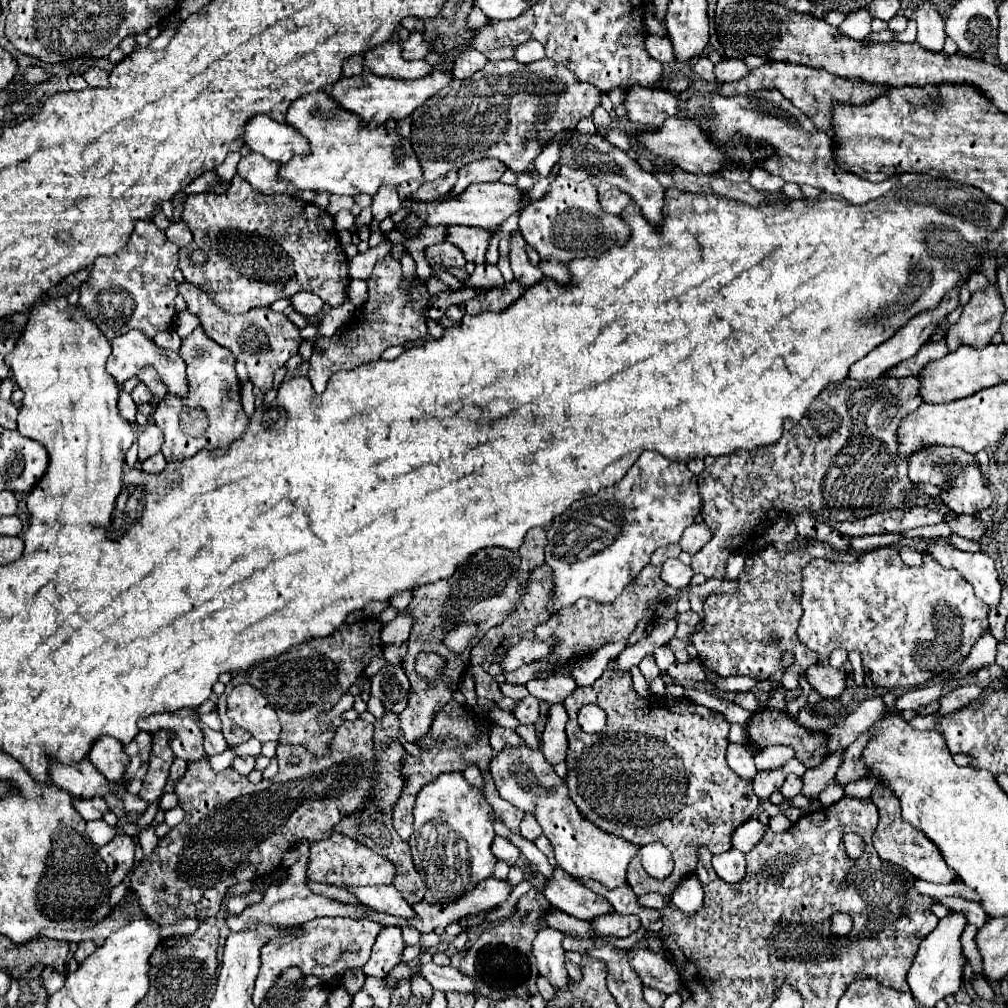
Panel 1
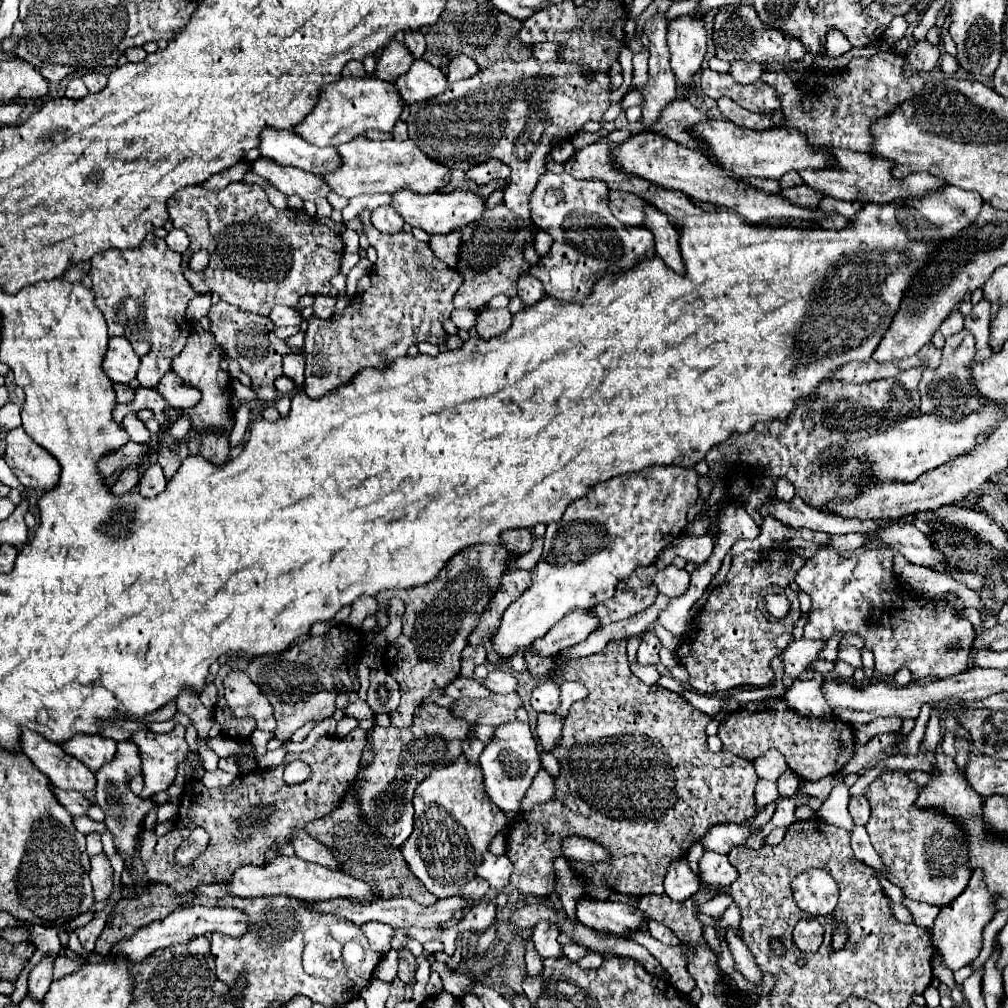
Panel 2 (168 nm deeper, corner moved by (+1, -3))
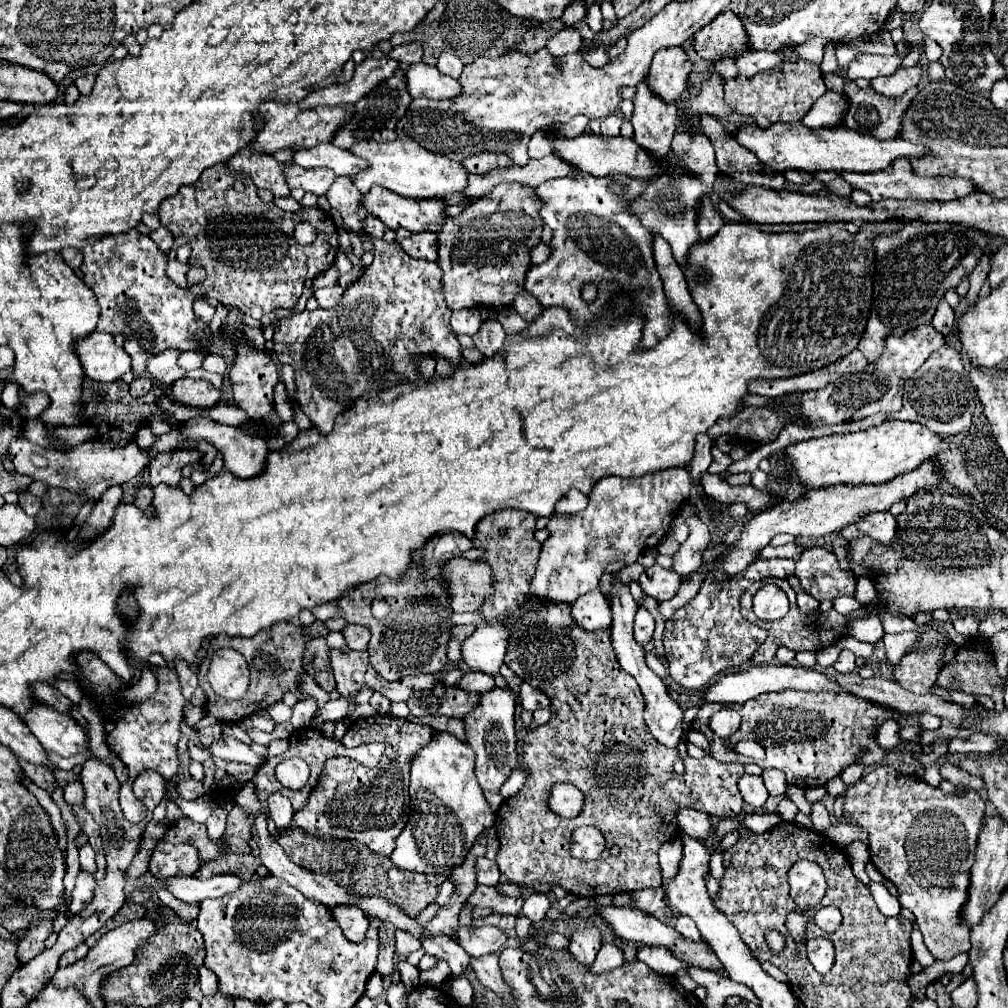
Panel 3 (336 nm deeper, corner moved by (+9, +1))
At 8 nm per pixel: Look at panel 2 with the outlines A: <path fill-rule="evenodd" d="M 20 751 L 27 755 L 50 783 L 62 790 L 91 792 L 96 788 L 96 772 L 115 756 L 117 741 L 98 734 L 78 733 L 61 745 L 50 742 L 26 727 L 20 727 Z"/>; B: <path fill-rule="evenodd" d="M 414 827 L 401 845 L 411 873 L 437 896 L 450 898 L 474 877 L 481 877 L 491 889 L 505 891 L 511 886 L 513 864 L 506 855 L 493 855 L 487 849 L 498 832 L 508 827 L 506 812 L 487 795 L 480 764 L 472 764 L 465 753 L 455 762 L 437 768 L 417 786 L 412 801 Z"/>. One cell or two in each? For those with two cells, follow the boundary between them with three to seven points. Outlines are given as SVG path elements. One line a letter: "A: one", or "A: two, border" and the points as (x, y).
A: two, border (59, 747), (76, 757), (95, 773)
B: two, border (487, 851), (481, 856), (480, 864), (475, 869), (476, 876)

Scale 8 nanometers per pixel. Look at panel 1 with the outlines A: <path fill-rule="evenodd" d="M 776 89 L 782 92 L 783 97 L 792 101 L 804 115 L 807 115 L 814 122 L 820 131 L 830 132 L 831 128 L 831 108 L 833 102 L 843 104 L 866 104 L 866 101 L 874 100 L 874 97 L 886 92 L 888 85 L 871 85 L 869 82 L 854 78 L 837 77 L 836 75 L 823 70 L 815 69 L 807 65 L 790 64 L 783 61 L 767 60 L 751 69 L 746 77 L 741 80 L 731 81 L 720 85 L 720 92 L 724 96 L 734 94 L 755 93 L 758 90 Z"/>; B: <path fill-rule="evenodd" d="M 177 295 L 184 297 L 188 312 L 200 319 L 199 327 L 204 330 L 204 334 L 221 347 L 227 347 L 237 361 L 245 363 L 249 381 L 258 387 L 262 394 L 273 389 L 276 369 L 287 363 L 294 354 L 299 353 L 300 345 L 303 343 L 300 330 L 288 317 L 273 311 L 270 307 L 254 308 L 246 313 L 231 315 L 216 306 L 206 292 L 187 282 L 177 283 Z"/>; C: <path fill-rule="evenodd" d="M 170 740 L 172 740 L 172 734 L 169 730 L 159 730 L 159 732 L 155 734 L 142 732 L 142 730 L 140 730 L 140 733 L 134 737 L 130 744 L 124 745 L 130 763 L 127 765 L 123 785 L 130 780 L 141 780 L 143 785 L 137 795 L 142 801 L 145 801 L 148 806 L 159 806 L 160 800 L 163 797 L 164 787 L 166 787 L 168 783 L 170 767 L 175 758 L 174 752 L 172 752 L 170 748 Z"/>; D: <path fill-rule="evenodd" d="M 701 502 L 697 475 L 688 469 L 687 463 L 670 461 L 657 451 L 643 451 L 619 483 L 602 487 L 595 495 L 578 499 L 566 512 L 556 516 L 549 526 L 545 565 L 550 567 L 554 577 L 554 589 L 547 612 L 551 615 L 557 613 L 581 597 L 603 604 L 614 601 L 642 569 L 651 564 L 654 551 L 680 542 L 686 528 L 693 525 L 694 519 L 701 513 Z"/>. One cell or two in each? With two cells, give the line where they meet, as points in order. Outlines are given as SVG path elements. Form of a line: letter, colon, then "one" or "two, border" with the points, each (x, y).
A: one
B: one
C: two, border (153, 734), (149, 750), (149, 764), (141, 780)
D: one

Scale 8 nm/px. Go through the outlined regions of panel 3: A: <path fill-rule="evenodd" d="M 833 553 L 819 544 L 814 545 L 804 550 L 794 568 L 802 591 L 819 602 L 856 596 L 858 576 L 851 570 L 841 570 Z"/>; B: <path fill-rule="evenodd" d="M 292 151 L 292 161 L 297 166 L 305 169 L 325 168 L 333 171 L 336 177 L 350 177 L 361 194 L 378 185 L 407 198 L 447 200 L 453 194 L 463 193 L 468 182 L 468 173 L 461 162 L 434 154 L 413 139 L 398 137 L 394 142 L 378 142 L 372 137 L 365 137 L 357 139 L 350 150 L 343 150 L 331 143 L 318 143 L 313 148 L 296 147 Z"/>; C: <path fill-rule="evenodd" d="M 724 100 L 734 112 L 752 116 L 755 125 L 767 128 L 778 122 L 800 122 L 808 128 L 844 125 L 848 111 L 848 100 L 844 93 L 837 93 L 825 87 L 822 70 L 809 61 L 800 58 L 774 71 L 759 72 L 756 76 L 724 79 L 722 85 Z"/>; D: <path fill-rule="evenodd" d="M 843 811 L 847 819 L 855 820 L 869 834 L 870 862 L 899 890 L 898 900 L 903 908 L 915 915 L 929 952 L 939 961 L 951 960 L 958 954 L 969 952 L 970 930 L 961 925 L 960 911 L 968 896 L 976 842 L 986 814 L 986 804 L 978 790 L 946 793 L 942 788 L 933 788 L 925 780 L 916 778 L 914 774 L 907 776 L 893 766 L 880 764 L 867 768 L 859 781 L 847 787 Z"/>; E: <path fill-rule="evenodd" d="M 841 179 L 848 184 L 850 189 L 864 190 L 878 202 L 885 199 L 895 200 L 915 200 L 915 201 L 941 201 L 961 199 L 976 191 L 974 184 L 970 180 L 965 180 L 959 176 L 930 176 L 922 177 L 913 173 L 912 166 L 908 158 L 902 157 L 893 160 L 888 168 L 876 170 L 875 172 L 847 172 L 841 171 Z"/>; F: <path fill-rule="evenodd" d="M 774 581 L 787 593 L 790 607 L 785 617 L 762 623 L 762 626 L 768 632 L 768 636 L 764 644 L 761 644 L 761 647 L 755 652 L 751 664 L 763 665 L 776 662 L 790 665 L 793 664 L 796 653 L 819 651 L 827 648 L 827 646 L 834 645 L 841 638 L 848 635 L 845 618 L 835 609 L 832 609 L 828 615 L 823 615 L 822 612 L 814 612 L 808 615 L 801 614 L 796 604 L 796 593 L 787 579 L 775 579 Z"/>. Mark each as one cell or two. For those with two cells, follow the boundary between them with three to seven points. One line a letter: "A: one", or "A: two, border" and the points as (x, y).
A: one
B: two, border (350, 150), (352, 153), (363, 158), (367, 164), (349, 176)
C: two, border (827, 91), (811, 105), (801, 120)
D: one
E: one
F: two, border (795, 653), (789, 647), (781, 645), (775, 651), (773, 659), (775, 661)

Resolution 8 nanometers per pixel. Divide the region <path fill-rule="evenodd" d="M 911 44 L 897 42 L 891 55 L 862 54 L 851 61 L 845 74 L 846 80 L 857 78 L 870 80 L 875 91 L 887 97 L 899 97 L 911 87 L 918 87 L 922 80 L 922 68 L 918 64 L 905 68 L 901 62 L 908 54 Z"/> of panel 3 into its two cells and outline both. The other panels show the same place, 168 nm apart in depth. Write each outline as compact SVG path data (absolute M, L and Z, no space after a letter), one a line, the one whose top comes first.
M905 40L897 42L895 53L891 55L872 55L862 54L851 61L845 74L846 80L856 81L857 78L866 78L873 80L878 76L890 76L895 73L898 66L902 66L901 62L908 54L911 44L907 44Z
M918 64L915 66L898 66L895 73L890 76L878 76L870 81L870 85L875 91L887 97L899 97L911 87L918 87L922 80L922 68Z

